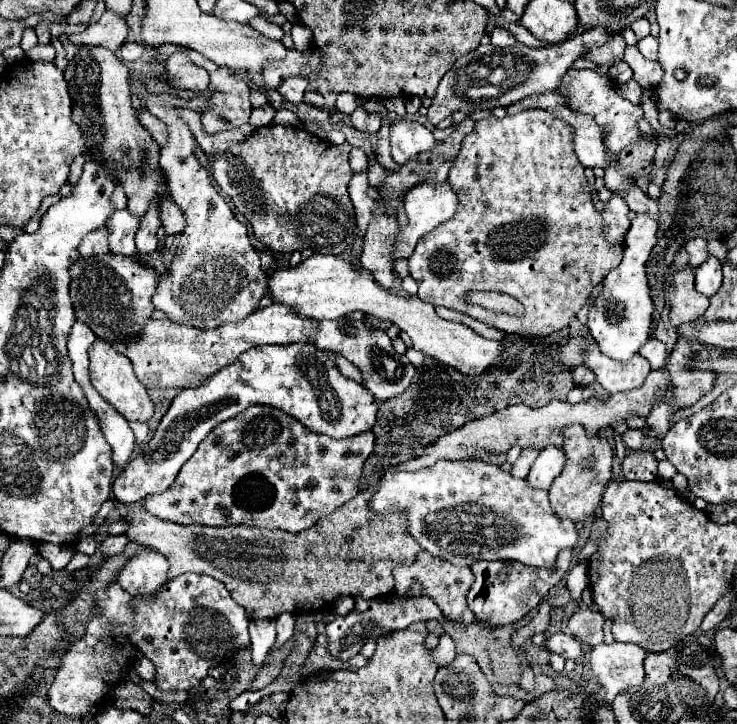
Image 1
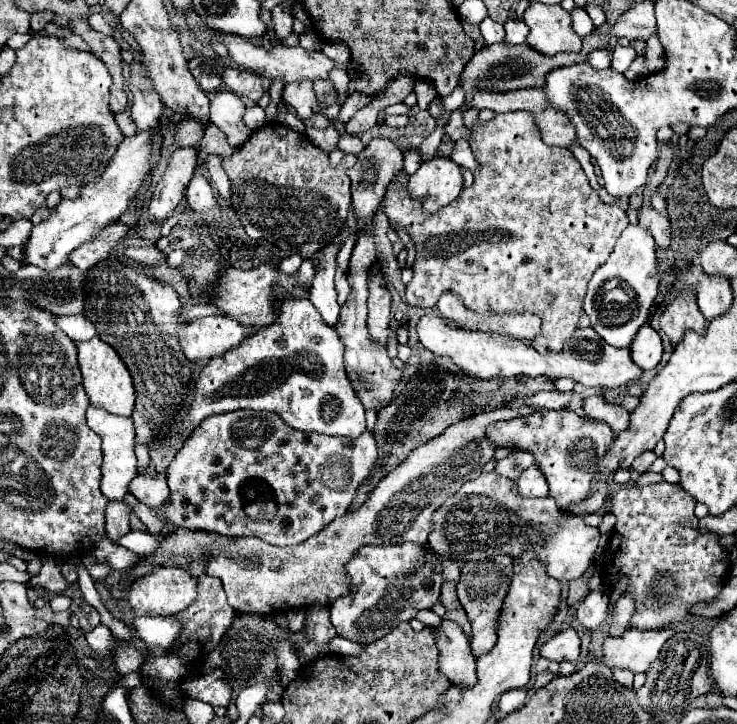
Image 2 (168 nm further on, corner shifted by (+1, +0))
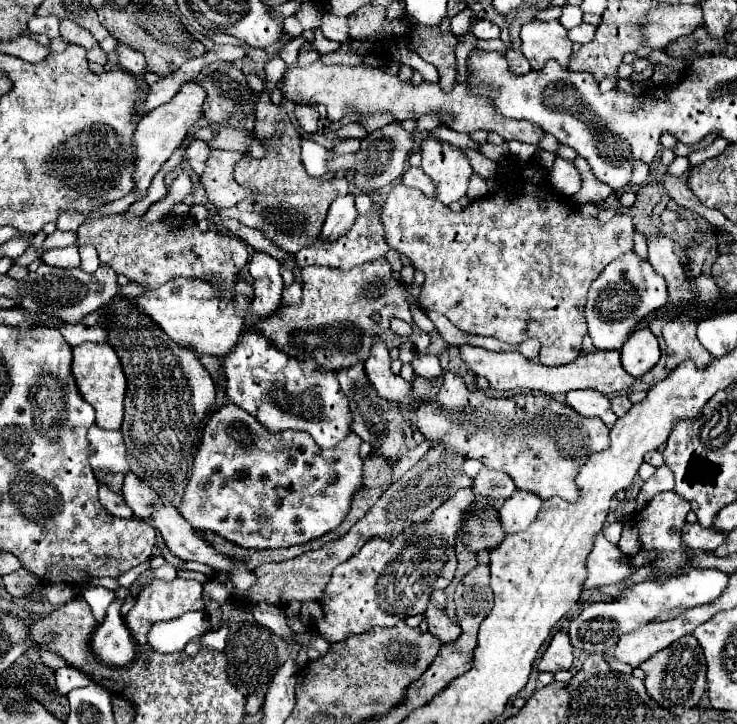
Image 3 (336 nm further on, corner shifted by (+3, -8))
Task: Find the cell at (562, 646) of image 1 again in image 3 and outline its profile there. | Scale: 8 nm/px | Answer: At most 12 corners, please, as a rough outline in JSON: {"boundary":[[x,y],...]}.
{"boundary":[[556,632],[538,668],[570,670],[572,644],[566,632]]}

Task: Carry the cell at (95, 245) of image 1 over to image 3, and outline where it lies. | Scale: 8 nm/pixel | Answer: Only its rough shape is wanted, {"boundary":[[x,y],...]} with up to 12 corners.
{"boundary":[[52,248],[42,254],[44,264],[76,268],[78,248]]}

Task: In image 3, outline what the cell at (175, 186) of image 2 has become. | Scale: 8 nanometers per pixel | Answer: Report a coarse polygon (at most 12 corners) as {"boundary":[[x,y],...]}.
{"boundary":[[192,140],[186,160],[198,176],[204,172],[210,146]]}

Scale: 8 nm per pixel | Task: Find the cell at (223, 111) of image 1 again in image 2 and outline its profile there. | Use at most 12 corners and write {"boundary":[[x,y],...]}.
{"boundary":[[208,124],[200,142],[204,156],[230,156],[234,148],[216,124]]}

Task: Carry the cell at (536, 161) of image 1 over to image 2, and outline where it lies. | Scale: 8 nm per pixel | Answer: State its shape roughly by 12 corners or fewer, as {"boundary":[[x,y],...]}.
{"boundary":[[530,112],[478,120],[474,184],[418,214],[406,302],[532,312],[560,352],[628,226]]}

